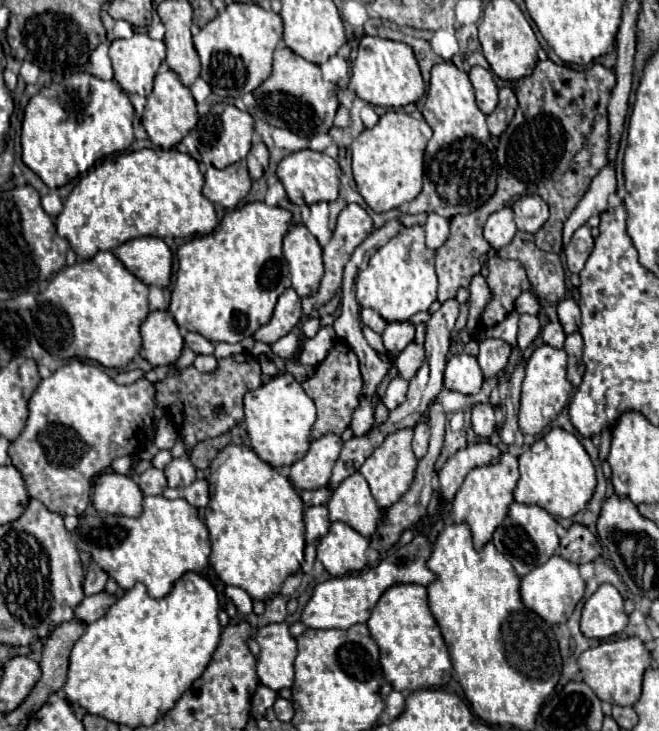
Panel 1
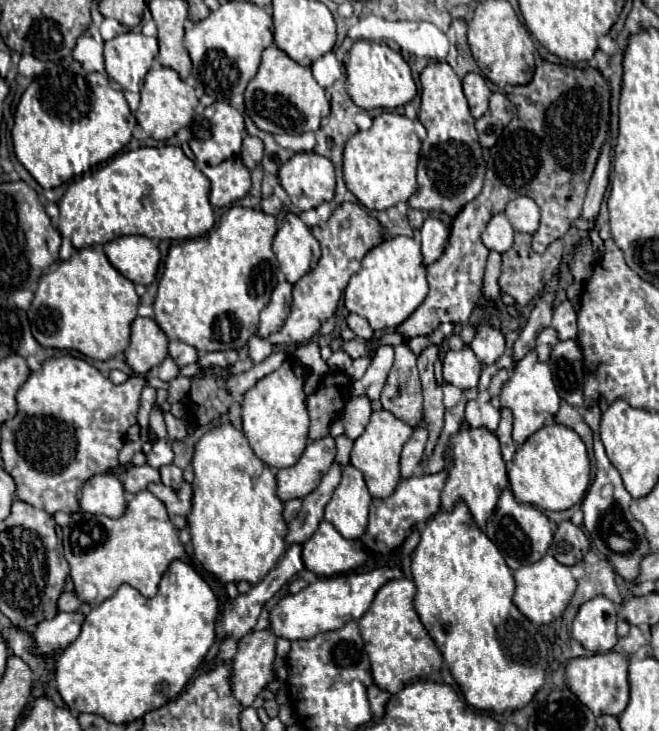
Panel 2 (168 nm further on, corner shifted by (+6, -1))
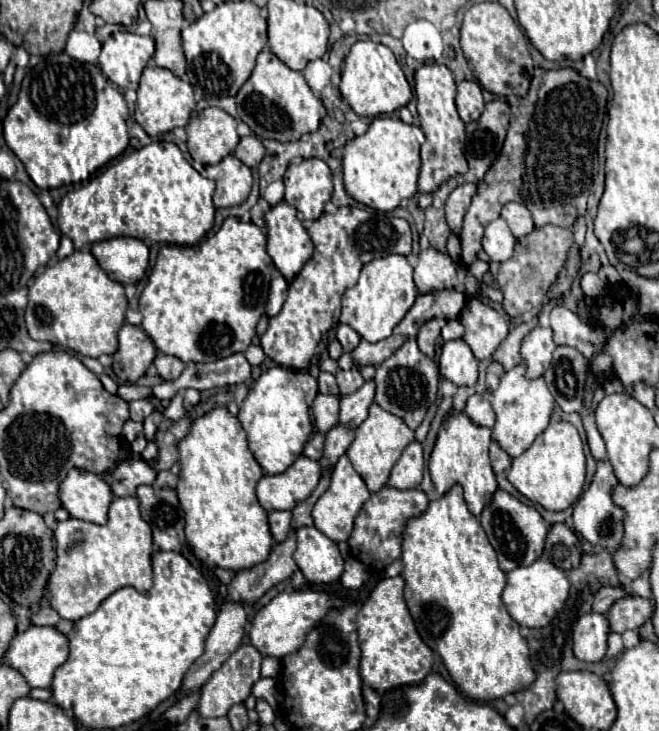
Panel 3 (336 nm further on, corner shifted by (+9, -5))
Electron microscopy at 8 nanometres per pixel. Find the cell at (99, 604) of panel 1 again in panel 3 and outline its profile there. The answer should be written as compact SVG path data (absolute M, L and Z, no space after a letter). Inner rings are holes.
M34 625L12 639L10 649L6 651L6 659L10 667L18 669L24 675L30 687L50 687L56 667L60 667L68 659L68 653L70 647L68 647L68 637L64 633L60 633L56 627Z

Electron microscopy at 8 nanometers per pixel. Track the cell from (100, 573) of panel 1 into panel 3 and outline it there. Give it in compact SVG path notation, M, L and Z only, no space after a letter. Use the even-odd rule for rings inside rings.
M44 605L36 615L32 615L34 625L58 625L60 617L56 609L50 609L50 605Z

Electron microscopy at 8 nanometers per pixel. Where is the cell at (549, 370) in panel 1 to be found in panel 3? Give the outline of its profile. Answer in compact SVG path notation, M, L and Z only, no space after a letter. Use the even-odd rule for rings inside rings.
M518 363L514 369L506 371L506 375L500 379L498 389L492 391L492 407L496 413L496 425L492 429L492 437L510 457L518 457L548 427L550 415L554 411L554 397L548 391L544 377L528 379L526 365Z

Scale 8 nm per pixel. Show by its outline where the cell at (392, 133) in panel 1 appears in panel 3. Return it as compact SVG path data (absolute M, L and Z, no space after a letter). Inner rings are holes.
M376 117L362 137L354 137L344 145L342 171L346 193L376 211L396 209L416 195L420 148L424 141L425 135L419 126L406 124L400 119Z

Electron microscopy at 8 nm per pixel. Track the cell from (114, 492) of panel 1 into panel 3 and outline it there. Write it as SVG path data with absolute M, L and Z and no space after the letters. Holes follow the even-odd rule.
M70 469L60 485L60 501L70 517L98 525L106 523L112 499L114 495L110 493L110 485L96 473Z

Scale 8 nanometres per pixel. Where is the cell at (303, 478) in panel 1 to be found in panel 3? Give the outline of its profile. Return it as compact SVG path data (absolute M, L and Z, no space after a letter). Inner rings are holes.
M300 455L292 467L278 475L264 475L258 481L256 495L260 505L270 511L294 509L300 501L308 499L320 481L320 465L316 459Z

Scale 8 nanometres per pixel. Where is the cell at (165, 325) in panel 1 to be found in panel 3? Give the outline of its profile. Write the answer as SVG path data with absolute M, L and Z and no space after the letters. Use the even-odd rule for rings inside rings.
M130 323L122 325L118 339L120 347L114 353L112 369L118 375L118 379L136 383L152 365L156 357L156 345L140 327Z

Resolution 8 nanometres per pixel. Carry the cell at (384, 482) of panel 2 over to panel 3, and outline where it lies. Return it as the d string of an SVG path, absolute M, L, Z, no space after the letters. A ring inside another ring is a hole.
M372 403L366 421L356 429L356 437L354 437L352 445L348 447L346 455L352 461L356 473L364 479L368 491L376 493L378 489L382 489L388 483L394 463L398 461L404 447L412 441L414 441L414 431L400 417L396 417L396 415L384 411L380 405Z

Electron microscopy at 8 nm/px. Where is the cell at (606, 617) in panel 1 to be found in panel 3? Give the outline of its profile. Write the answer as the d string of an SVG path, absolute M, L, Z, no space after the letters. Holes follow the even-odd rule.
M586 613L582 615L574 629L572 629L572 641L574 641L574 655L582 661L602 661L608 651L608 619L600 613Z

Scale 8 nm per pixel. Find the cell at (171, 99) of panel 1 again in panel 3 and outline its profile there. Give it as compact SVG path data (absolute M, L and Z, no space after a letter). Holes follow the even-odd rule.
M146 67L144 69L142 79L140 79L140 87L138 87L138 101L136 101L136 109L134 109L134 119L136 119L136 123L142 125L142 129L150 137L158 137L160 133L168 133L176 127L186 127L194 109L196 109L196 101L194 101L190 83L182 81L180 77L176 77L168 69L160 69L160 67Z

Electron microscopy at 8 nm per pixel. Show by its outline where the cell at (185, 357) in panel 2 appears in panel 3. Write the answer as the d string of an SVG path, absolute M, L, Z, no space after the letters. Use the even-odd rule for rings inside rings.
M158 353L156 359L154 359L154 365L158 369L158 375L164 379L164 381L170 381L170 379L178 379L180 373L184 371L186 363L180 361L178 357L170 357L166 353Z

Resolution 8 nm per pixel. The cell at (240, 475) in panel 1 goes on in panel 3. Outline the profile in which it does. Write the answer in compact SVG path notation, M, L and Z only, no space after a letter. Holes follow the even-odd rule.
M216 407L208 415L196 419L192 423L192 431L186 439L178 443L180 451L180 475L178 475L178 499L186 513L186 539L192 547L194 555L206 563L210 569L222 567L228 571L244 571L260 565L270 555L274 545L274 537L268 525L268 513L258 505L258 497L254 497L256 483L264 477L262 467L254 459L248 449L246 433L236 417L228 413L226 407Z

